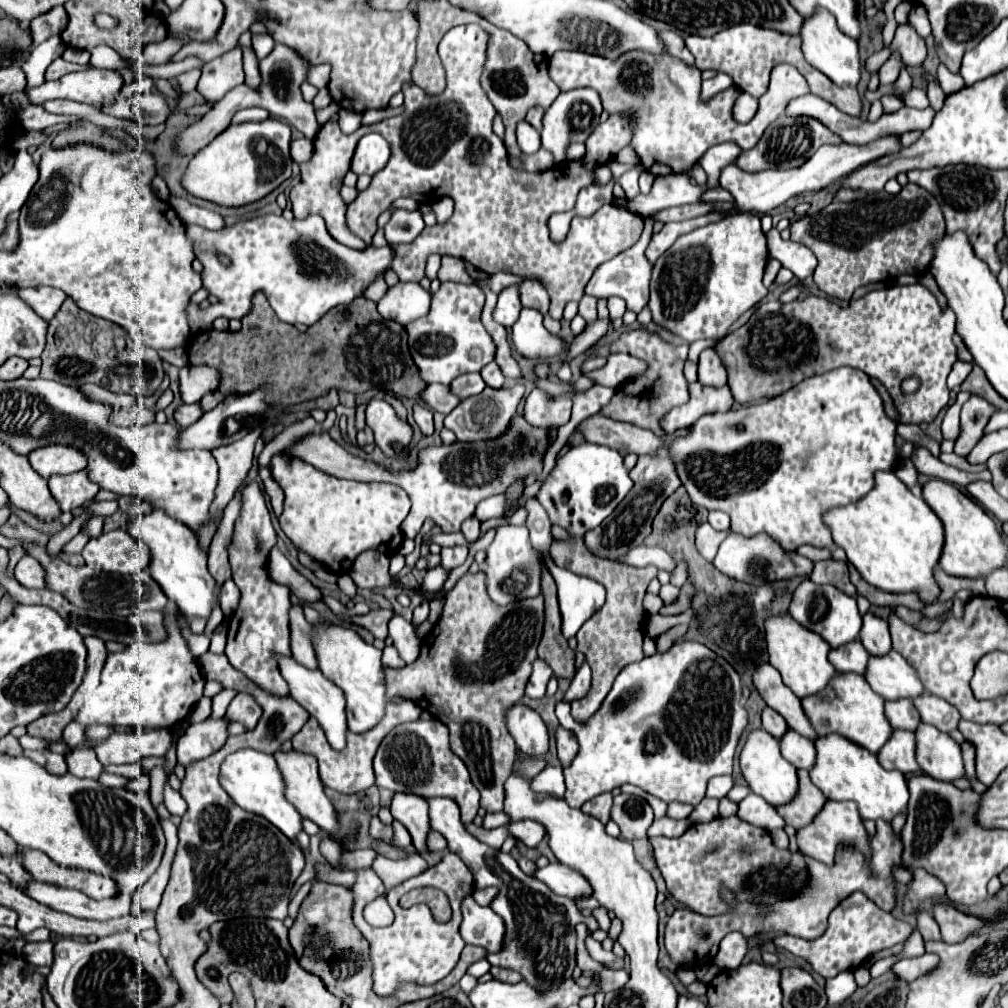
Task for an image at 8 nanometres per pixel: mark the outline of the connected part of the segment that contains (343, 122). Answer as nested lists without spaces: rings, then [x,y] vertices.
[[[340,110],[338,112],[338,124],[340,124],[340,128],[342,128],[342,132],[354,132],[354,130],[358,130],[360,126],[362,126],[362,114],[358,114],[358,112],[350,112],[350,110]]]

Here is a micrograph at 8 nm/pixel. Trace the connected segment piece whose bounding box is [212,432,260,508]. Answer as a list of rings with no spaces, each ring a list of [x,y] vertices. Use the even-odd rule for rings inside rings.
[[[250,432],[250,436],[214,448],[214,458],[218,460],[220,466],[220,482],[218,482],[218,504],[214,508],[226,508],[226,504],[232,500],[236,488],[240,482],[246,478],[250,466],[252,466],[252,452],[254,452],[254,442],[260,434]]]

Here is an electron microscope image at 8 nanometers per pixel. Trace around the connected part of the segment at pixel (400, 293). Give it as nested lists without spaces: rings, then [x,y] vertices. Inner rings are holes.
[[[398,282],[388,288],[386,296],[378,302],[378,312],[386,320],[394,320],[402,326],[426,316],[430,312],[432,294],[420,288],[416,282]]]

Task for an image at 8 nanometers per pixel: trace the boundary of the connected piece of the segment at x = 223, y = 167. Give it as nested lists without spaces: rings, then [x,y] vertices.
[[[268,118],[264,122],[230,124],[212,140],[212,144],[194,154],[182,184],[192,196],[222,206],[244,206],[256,202],[290,178],[290,142],[292,128],[282,120]]]

